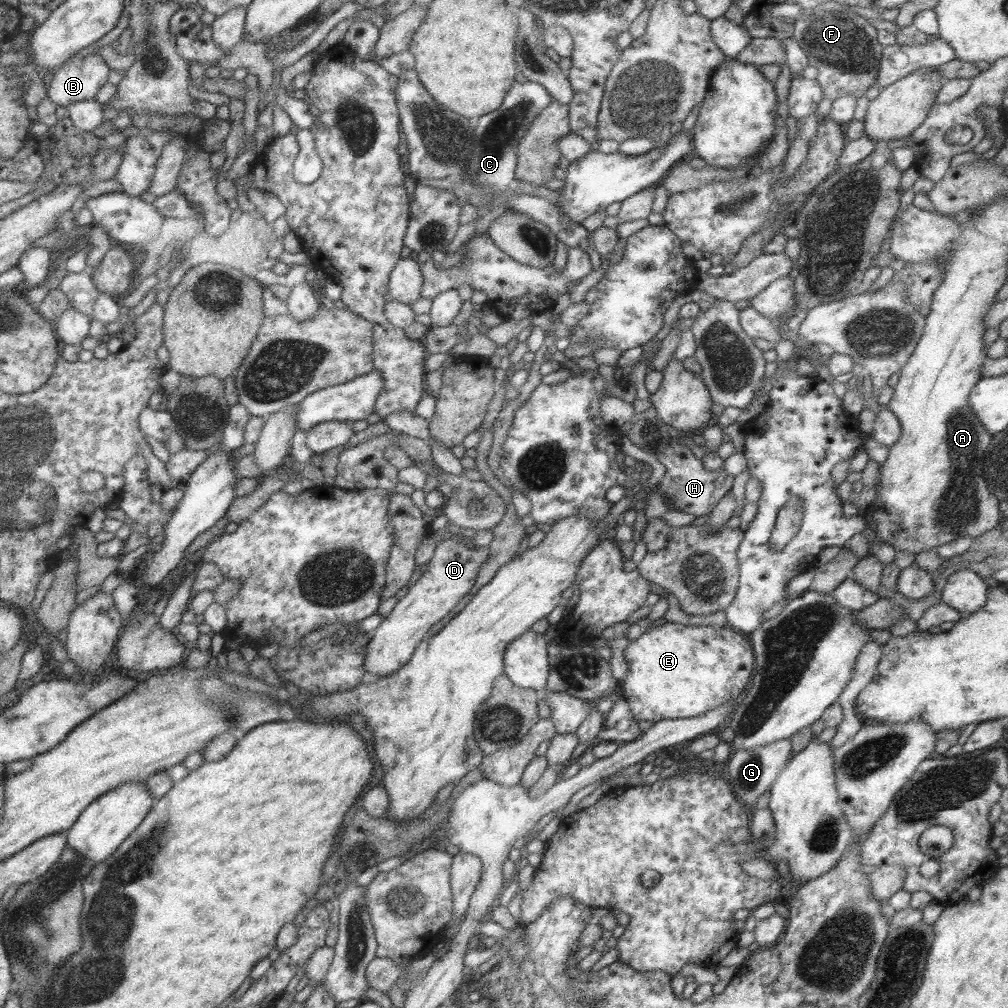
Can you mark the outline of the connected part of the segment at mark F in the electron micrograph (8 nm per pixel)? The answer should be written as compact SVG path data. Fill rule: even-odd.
M843 7L834 11L815 9L810 16L797 16L793 20L791 37L805 52L808 65L817 70L815 82L821 86L821 98L833 101L843 94L857 99L875 85L882 56L882 46L875 35L875 28L865 17Z

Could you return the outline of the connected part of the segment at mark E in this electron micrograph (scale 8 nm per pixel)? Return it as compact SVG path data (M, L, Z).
M666 622L646 629L624 649L627 662L626 675L618 681L621 697L629 705L635 720L647 721L698 717L729 699L740 698L750 682L754 669L754 656L748 637L728 626L685 626Z

